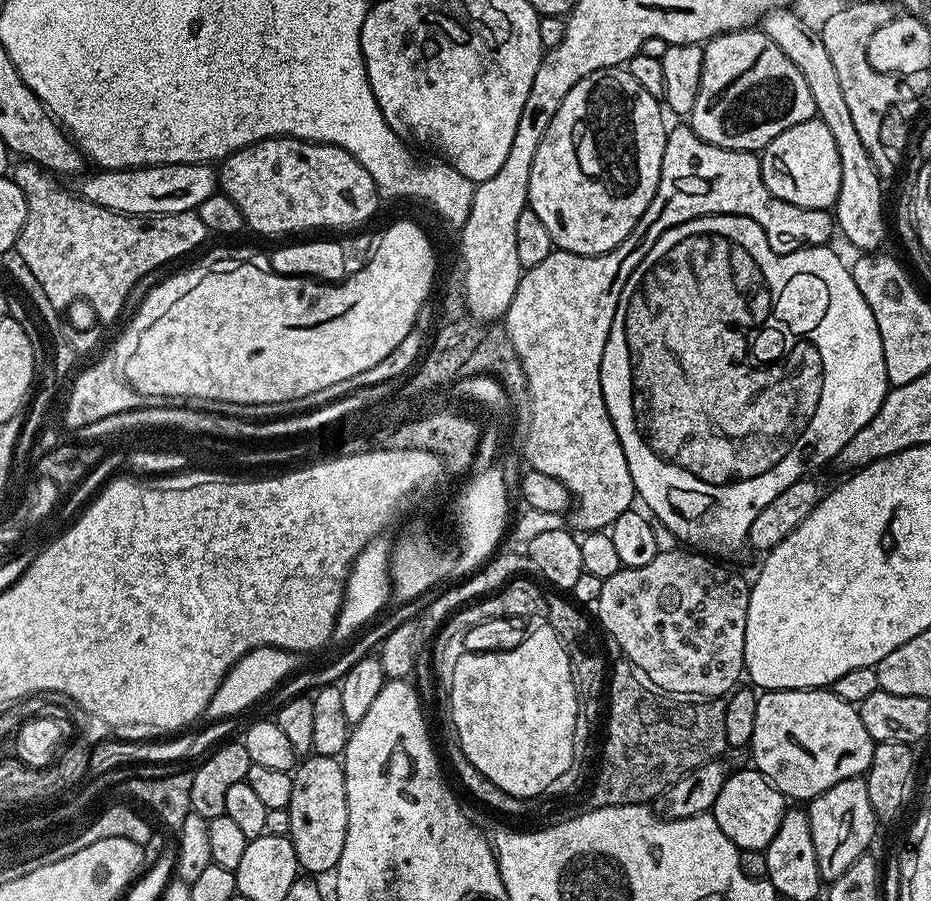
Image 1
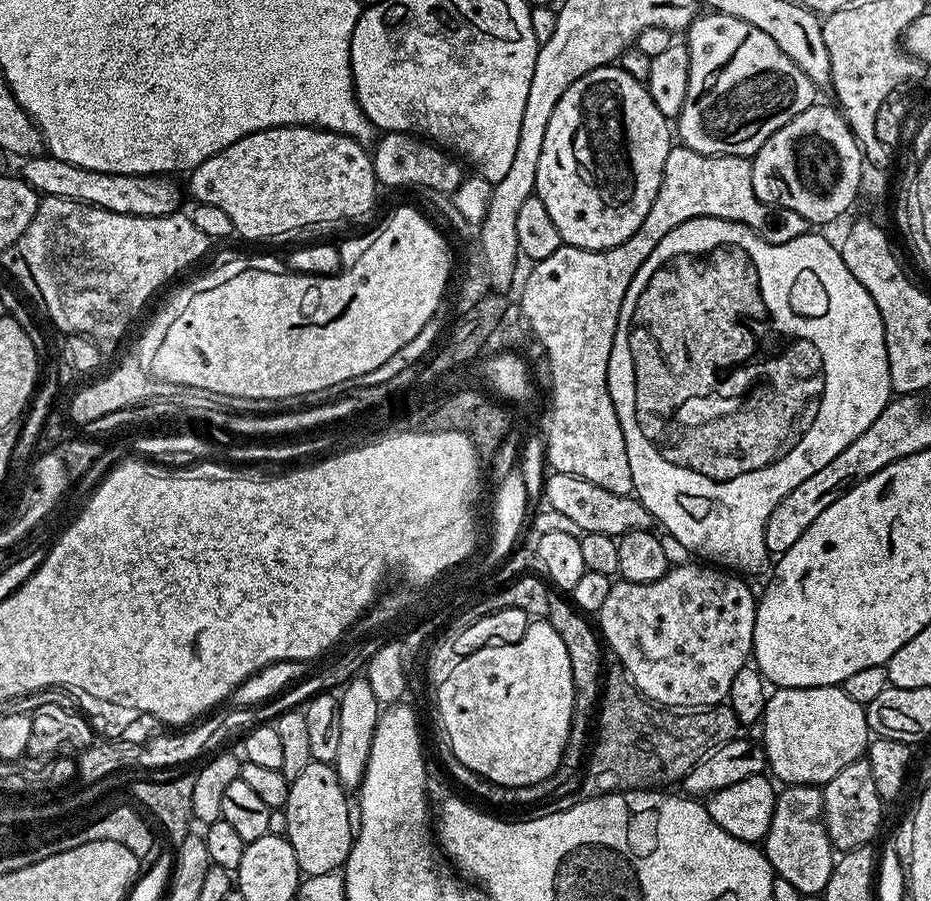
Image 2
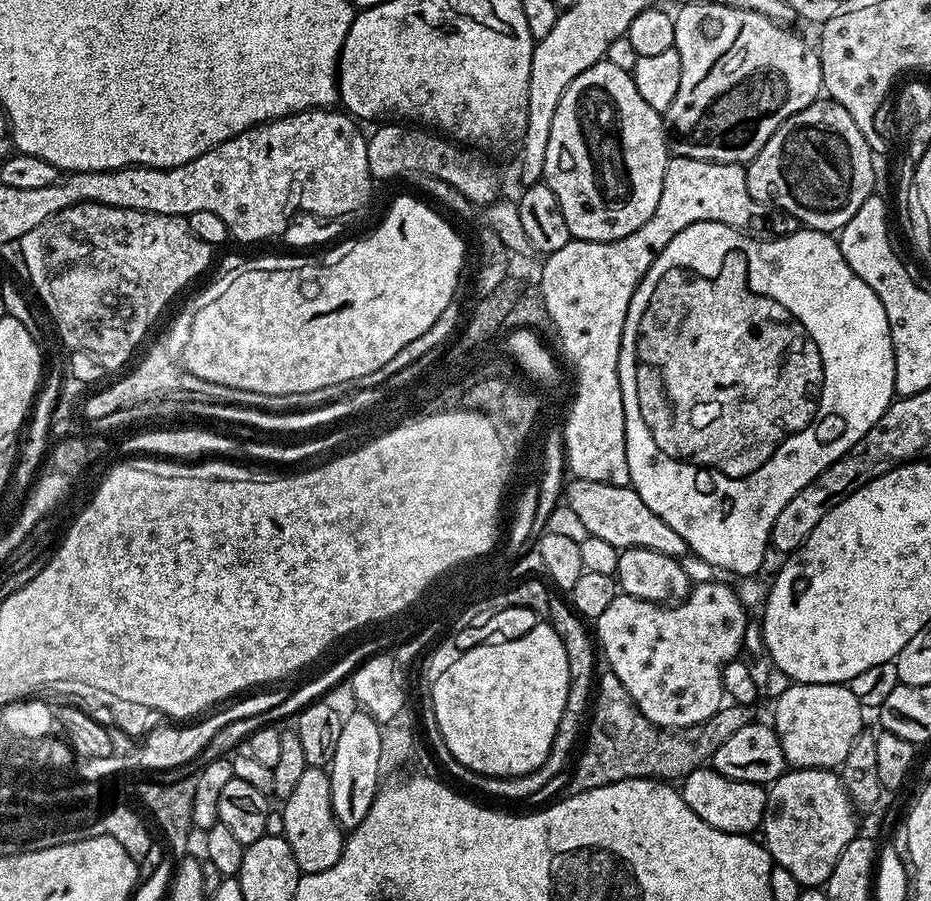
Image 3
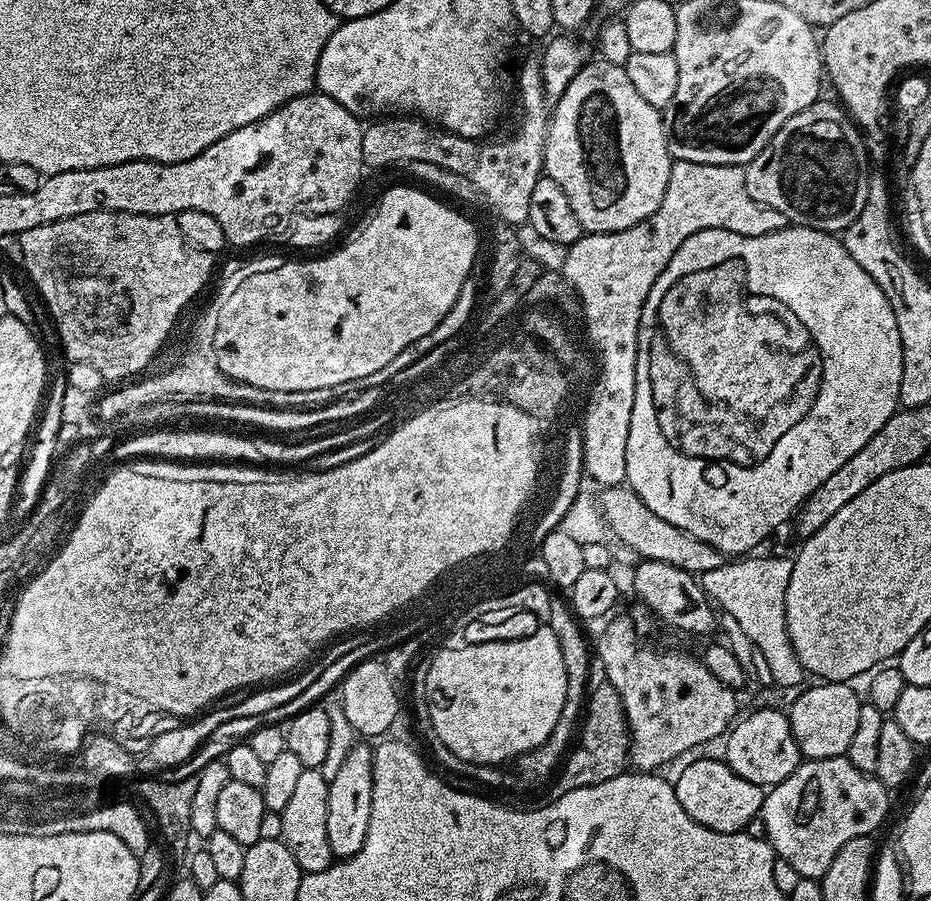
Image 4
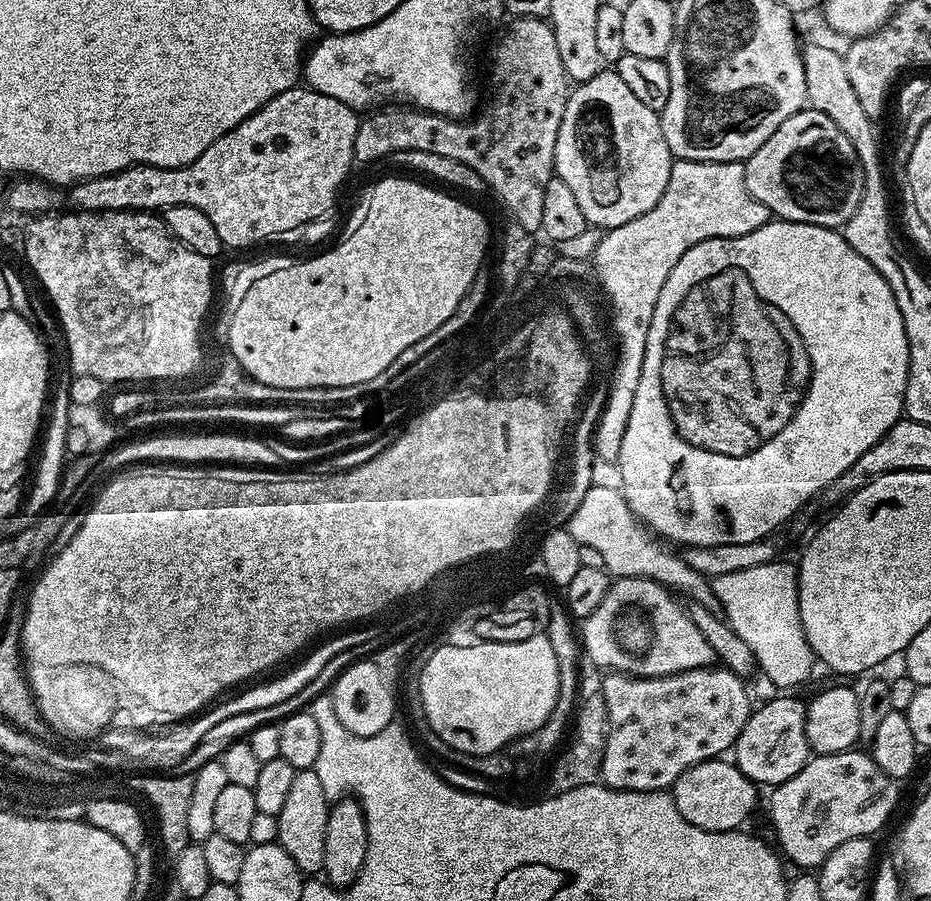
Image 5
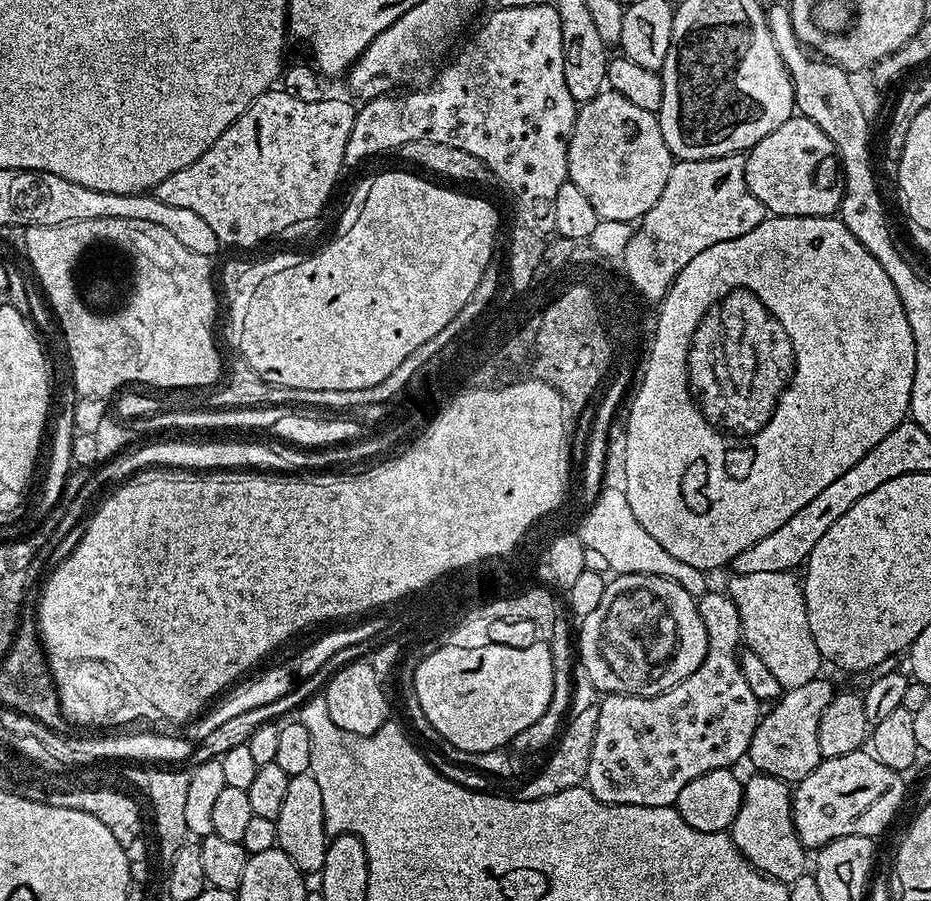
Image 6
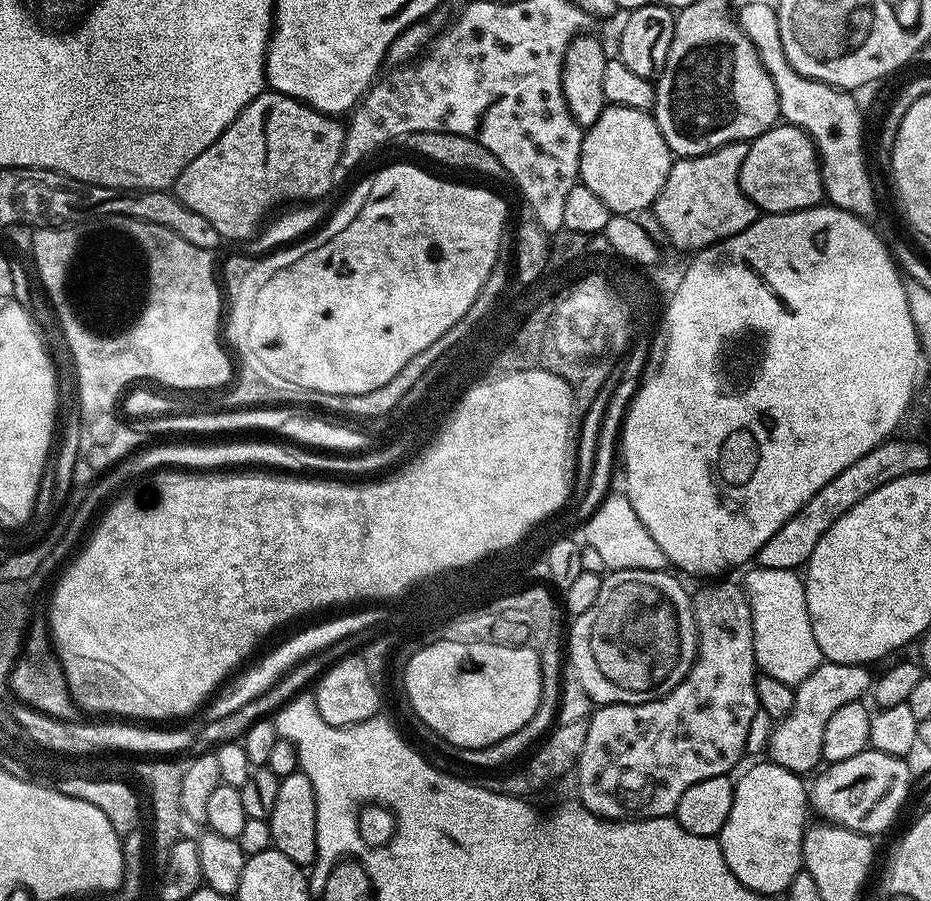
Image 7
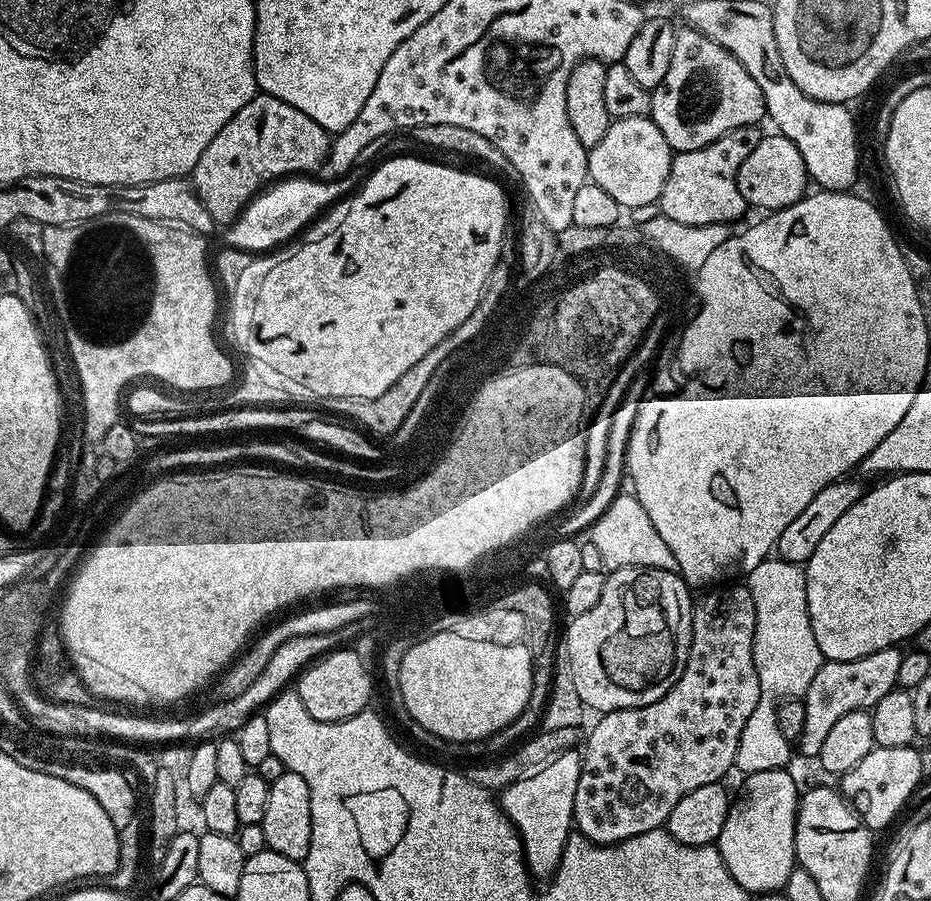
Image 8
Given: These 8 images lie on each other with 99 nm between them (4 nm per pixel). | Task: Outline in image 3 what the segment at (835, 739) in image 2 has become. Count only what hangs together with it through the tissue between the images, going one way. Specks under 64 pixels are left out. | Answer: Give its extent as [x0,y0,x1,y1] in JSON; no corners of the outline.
[770,683,865,769]

